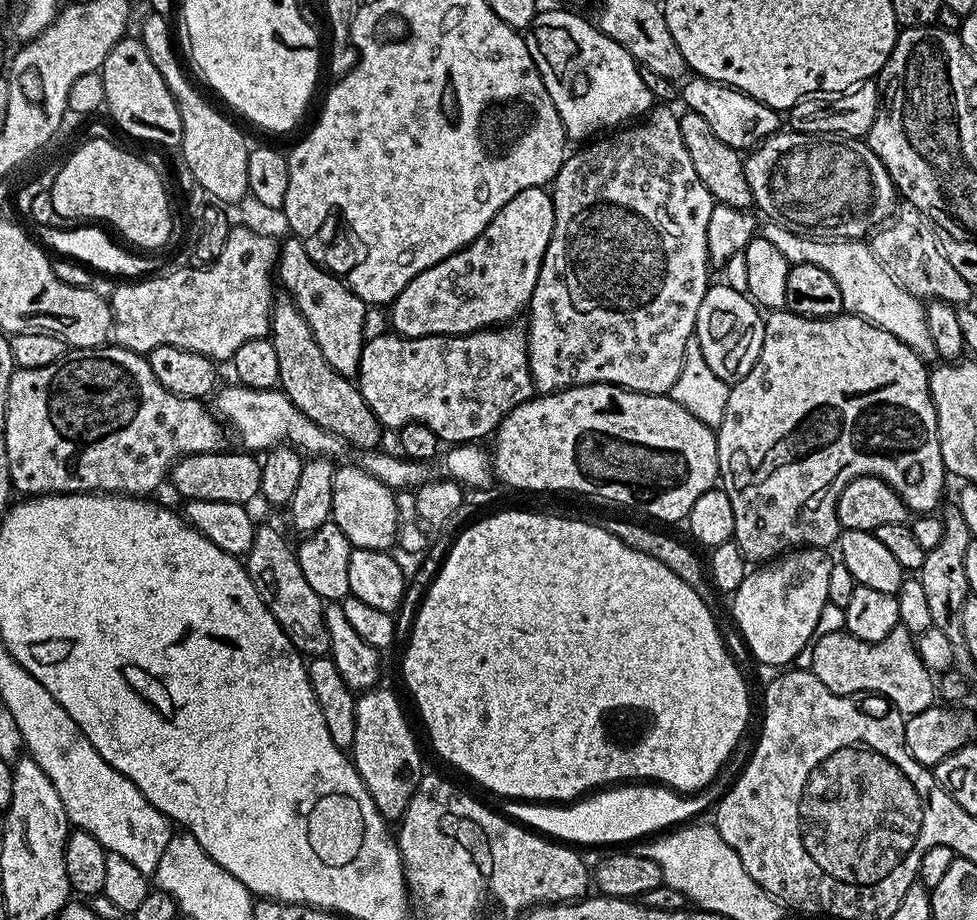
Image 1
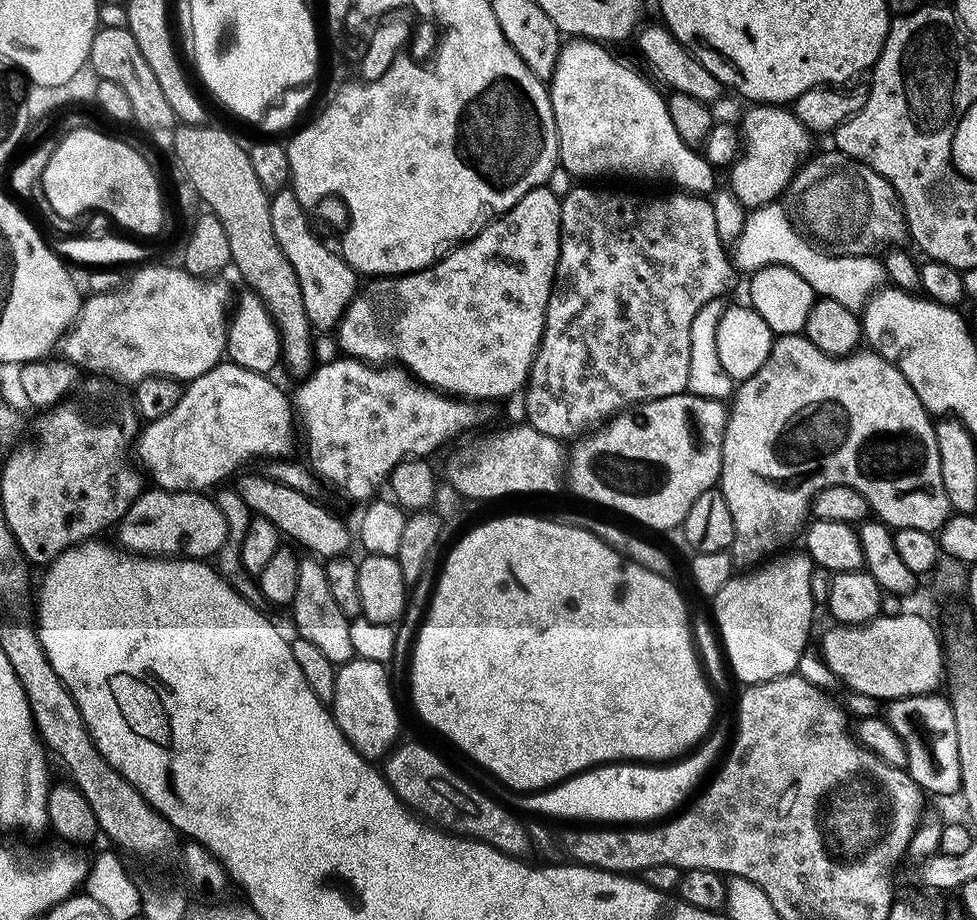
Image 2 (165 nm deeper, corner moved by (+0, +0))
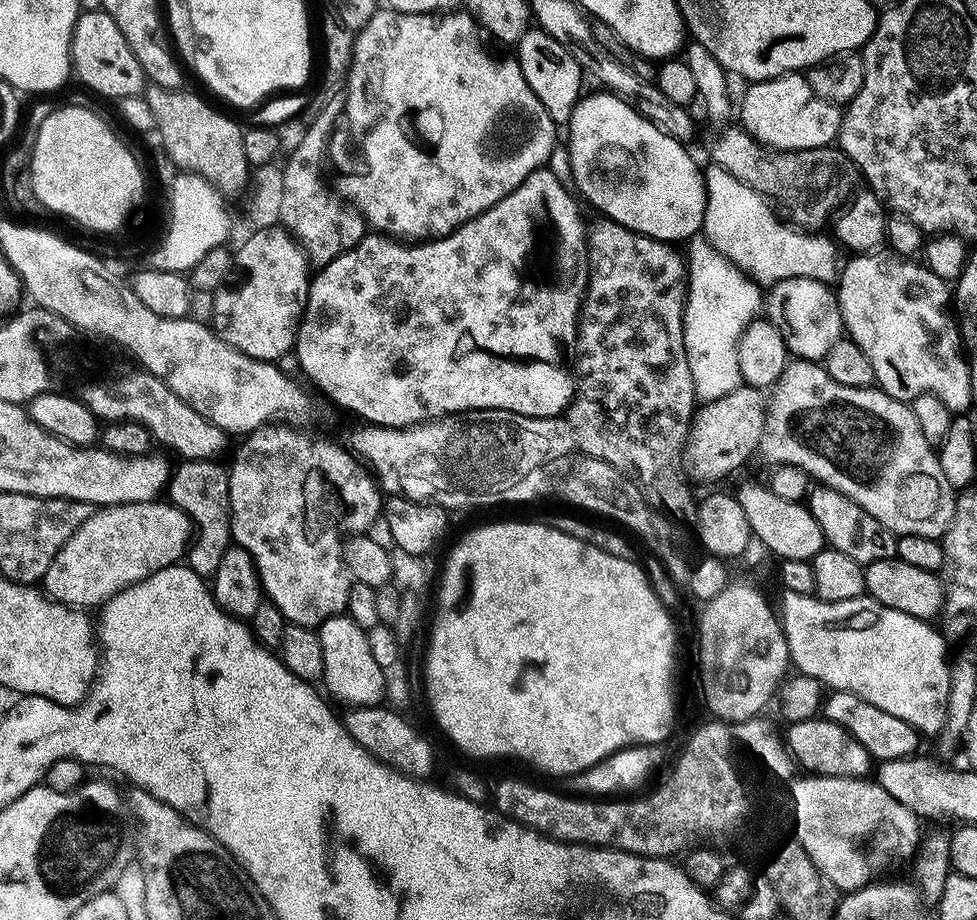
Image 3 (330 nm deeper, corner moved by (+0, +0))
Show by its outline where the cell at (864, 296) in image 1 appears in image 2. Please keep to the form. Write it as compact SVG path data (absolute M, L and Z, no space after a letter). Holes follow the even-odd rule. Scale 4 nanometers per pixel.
M776 202L763 204L761 208L753 208L747 213L745 225L730 256L735 267L744 274L751 274L771 264L793 268L802 274L802 278L806 278L806 282L810 282L817 297L834 298L834 302L842 302L846 310L857 314L863 313L870 297L886 284L884 261L879 255L842 256L821 250L811 239L801 235L785 209Z

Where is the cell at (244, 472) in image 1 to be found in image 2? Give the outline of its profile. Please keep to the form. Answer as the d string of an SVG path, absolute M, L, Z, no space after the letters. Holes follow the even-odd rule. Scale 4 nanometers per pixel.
M244 476L234 484L236 492L242 494L242 502L258 516L265 516L285 537L293 540L293 545L301 544L305 553L316 558L335 558L345 555L354 544L354 532L344 525L340 516L335 516L328 508L323 508L316 498L302 494L290 486L271 480L269 476Z

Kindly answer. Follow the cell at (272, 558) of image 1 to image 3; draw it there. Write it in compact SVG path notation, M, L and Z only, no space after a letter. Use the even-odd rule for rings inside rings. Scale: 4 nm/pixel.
M184 460L180 473L175 473L166 496L177 508L181 508L192 519L194 542L188 545L186 553L187 567L195 570L199 576L211 578L222 562L224 549L233 543L232 513L228 510L230 486L229 469L216 460Z

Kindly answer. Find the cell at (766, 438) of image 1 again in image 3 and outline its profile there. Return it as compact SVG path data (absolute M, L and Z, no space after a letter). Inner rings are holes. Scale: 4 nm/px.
M796 358L785 366L770 392L768 424L758 452L772 466L798 466L823 487L846 494L846 498L858 502L866 514L878 518L897 537L918 534L939 538L950 526L957 493L942 472L933 441L922 434L911 407L905 401L890 398L879 386L842 386L842 382L830 378L823 363Z

